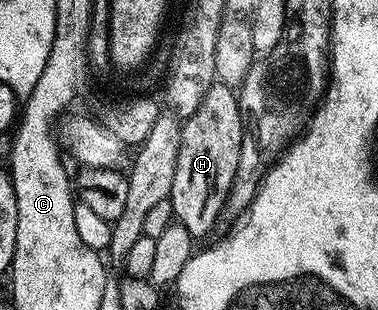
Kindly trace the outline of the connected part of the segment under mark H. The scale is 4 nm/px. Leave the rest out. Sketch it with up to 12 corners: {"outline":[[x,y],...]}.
{"outline":[[214,82],[181,123],[172,215],[217,225],[245,138],[237,93]]}

